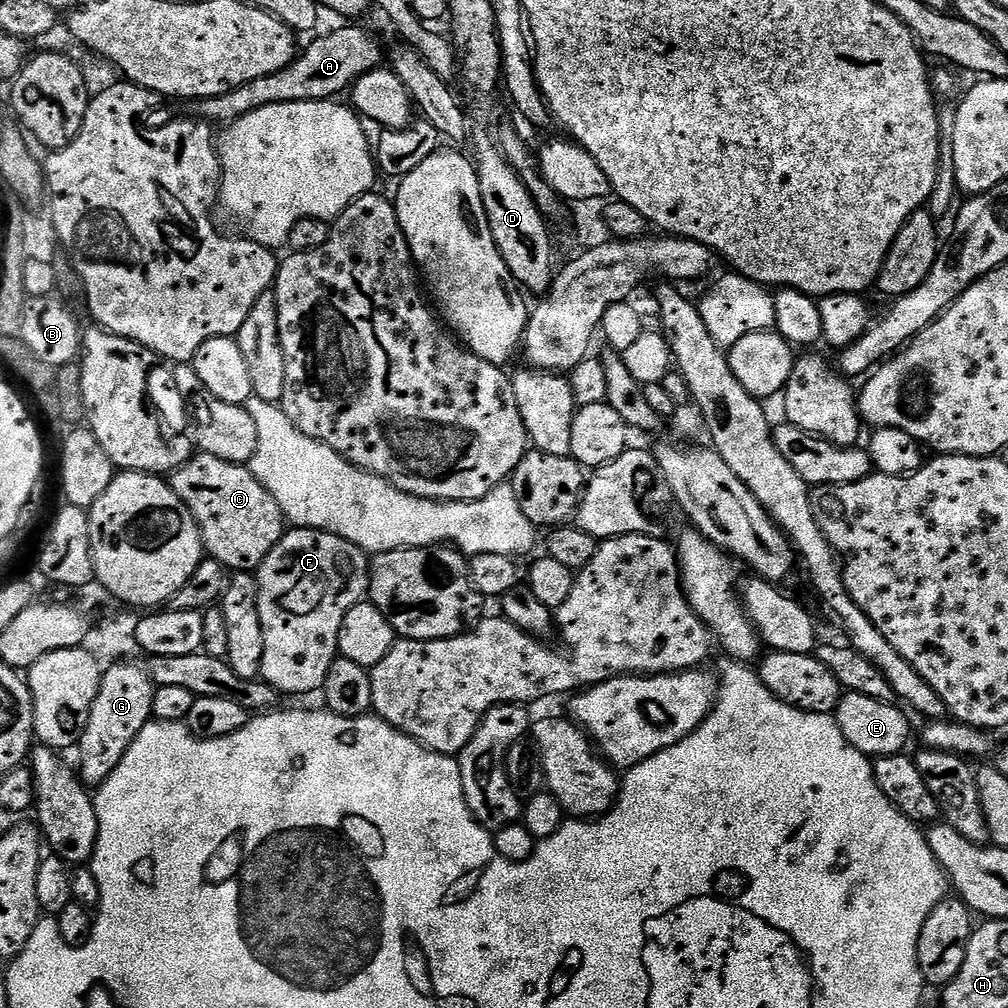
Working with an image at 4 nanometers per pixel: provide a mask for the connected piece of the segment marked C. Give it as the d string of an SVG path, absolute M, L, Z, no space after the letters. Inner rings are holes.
M205 452L193 455L171 473L174 494L194 514L204 539L205 553L222 562L233 573L255 573L261 562L274 550L286 531L284 512L274 502L270 490L254 478L251 467L231 464Z

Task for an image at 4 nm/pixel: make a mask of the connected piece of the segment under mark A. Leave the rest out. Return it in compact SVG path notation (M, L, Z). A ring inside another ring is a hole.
M345 26L342 30L335 30L334 33L325 31L319 36L315 37L317 40L305 52L303 49L296 59L282 70L274 74L262 74L262 78L254 78L254 82L246 82L226 94L199 101L199 115L209 122L227 126L240 116L262 110L262 106L330 100L339 97L339 92L347 93L356 81L375 72L385 63L386 48L384 52L383 46L364 28Z

